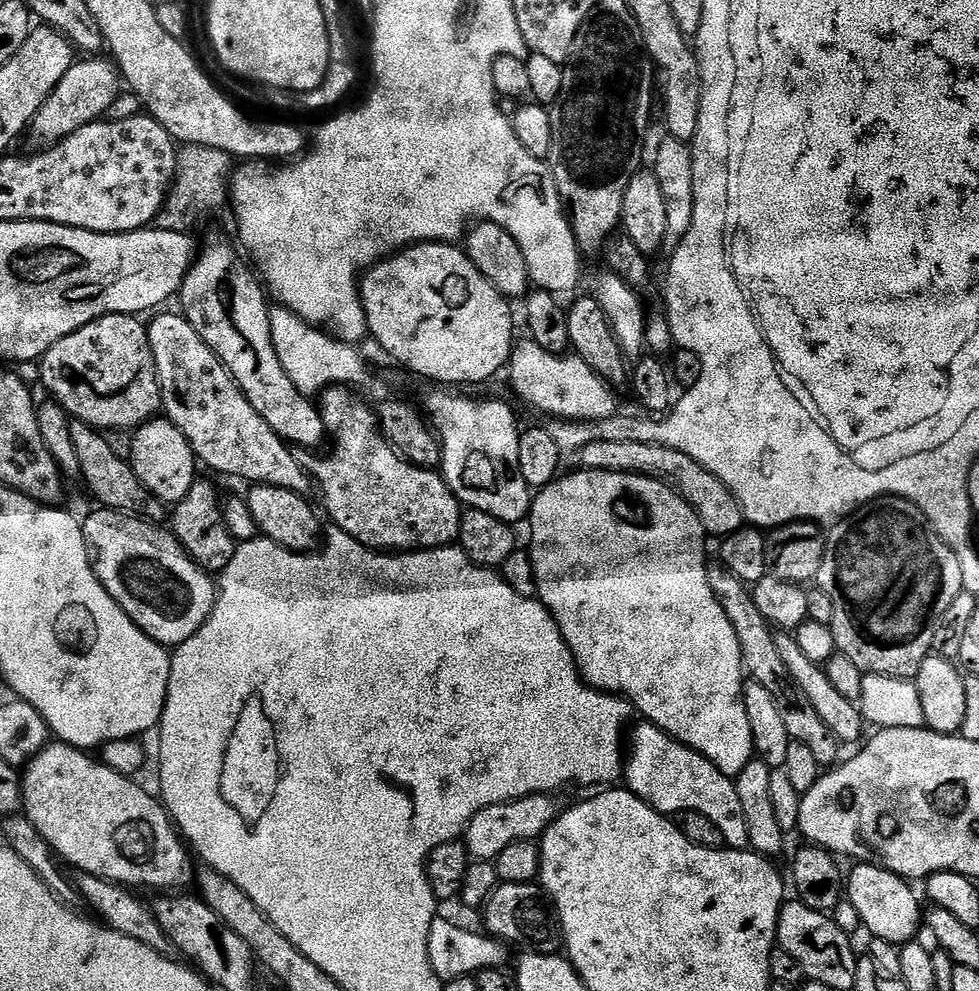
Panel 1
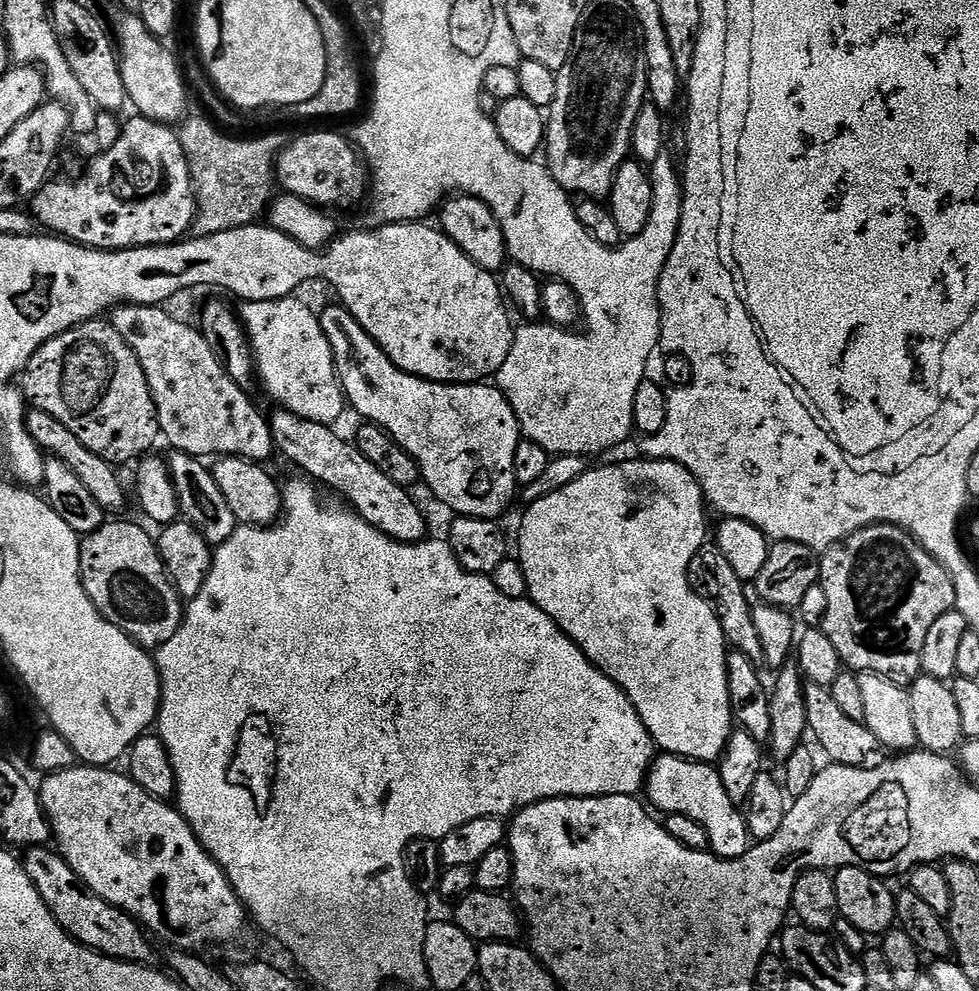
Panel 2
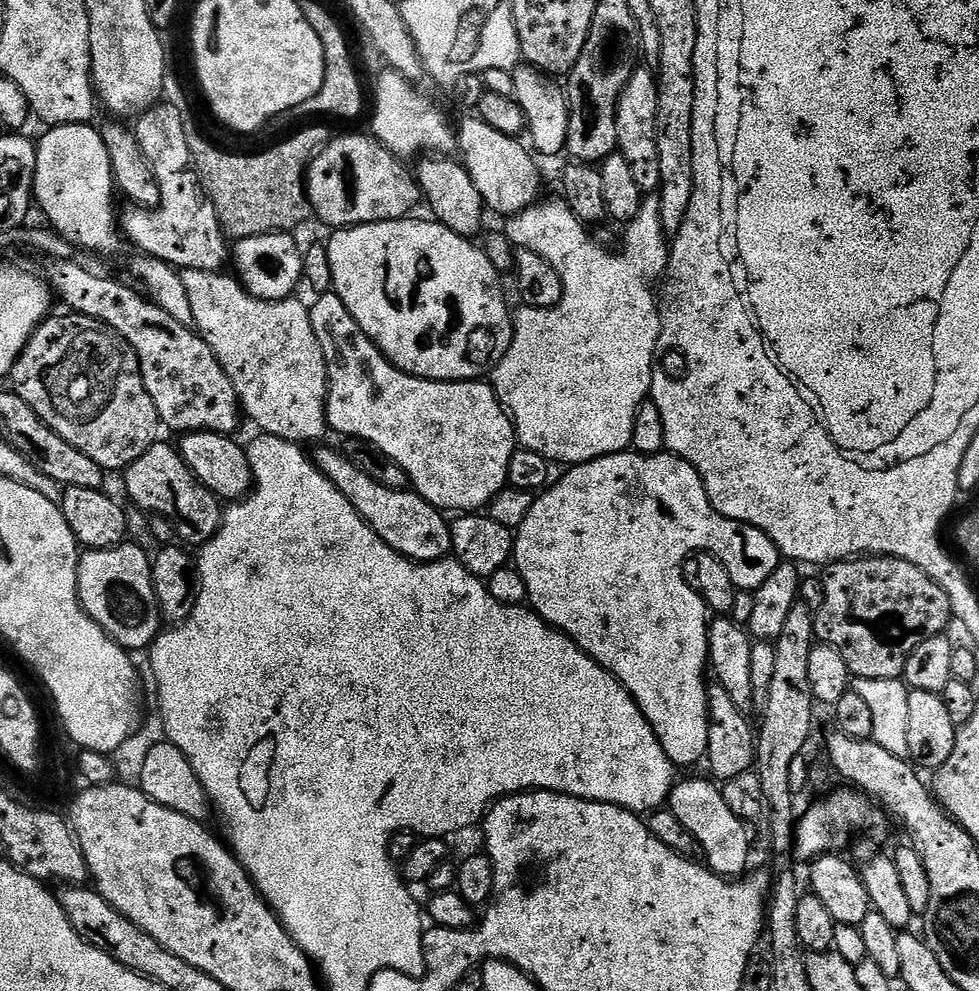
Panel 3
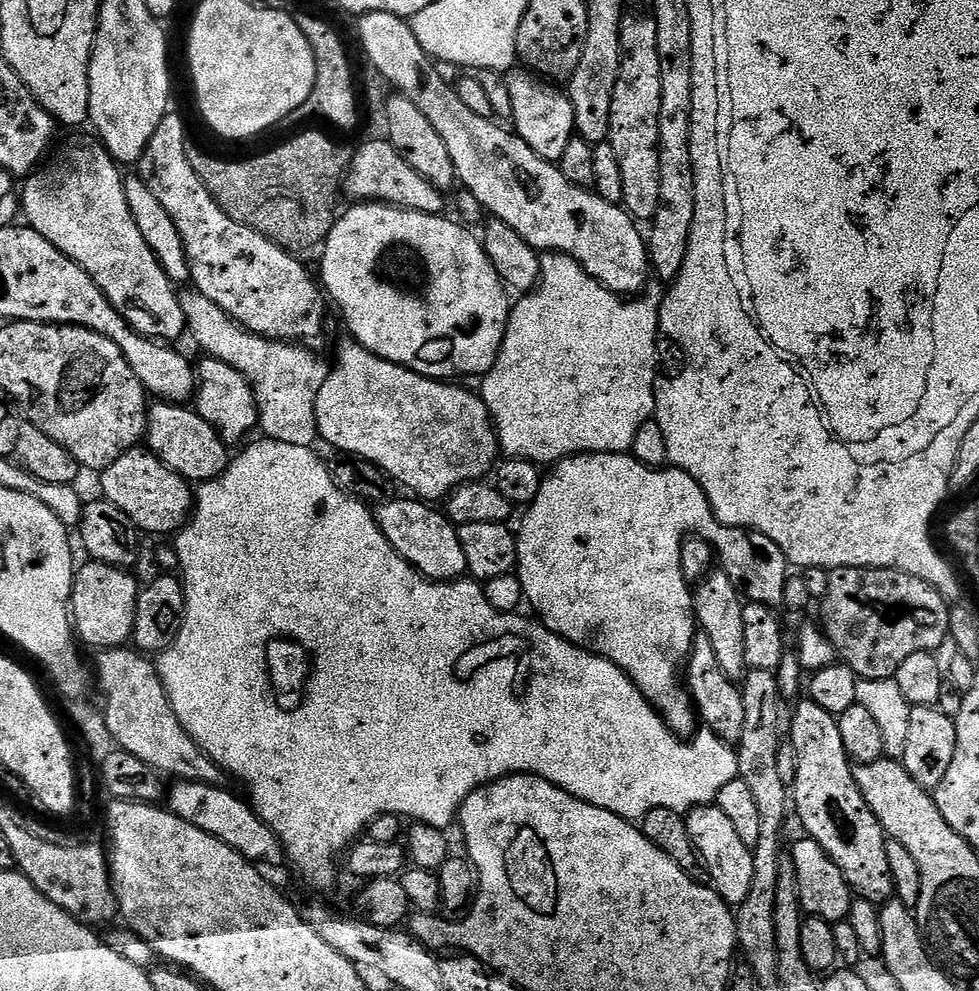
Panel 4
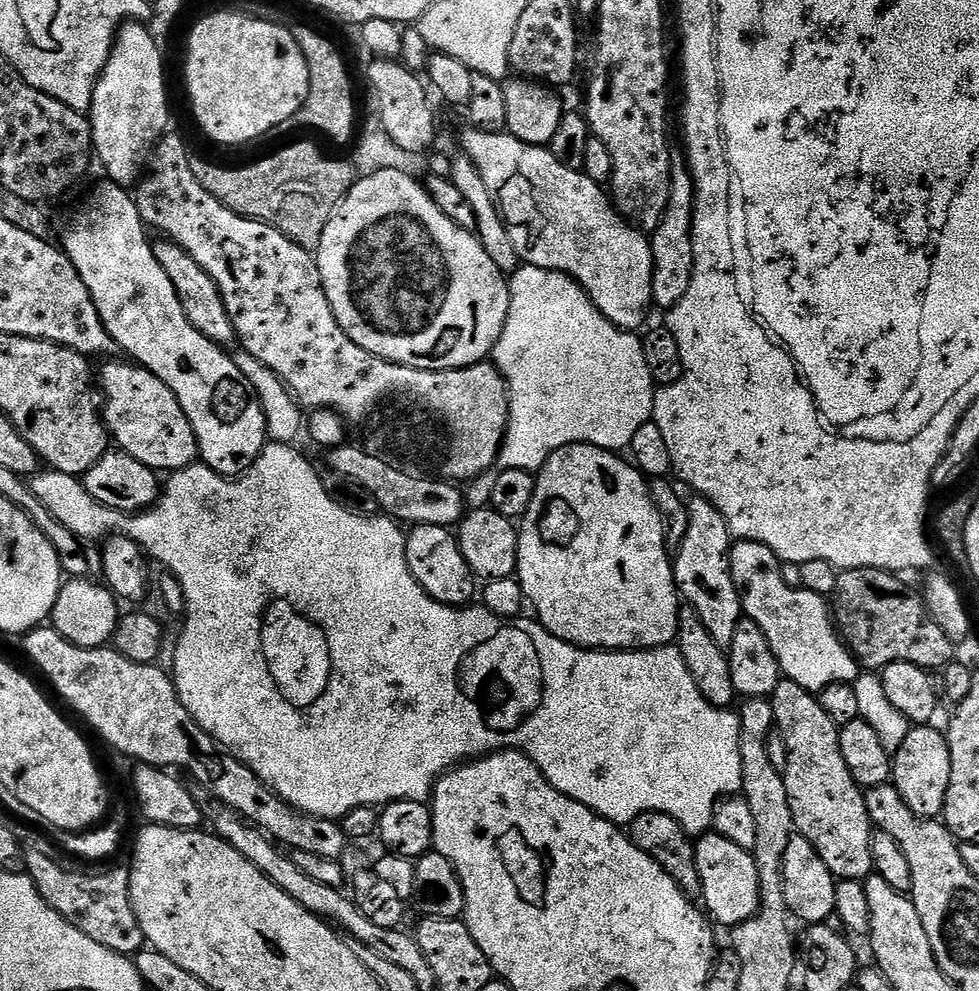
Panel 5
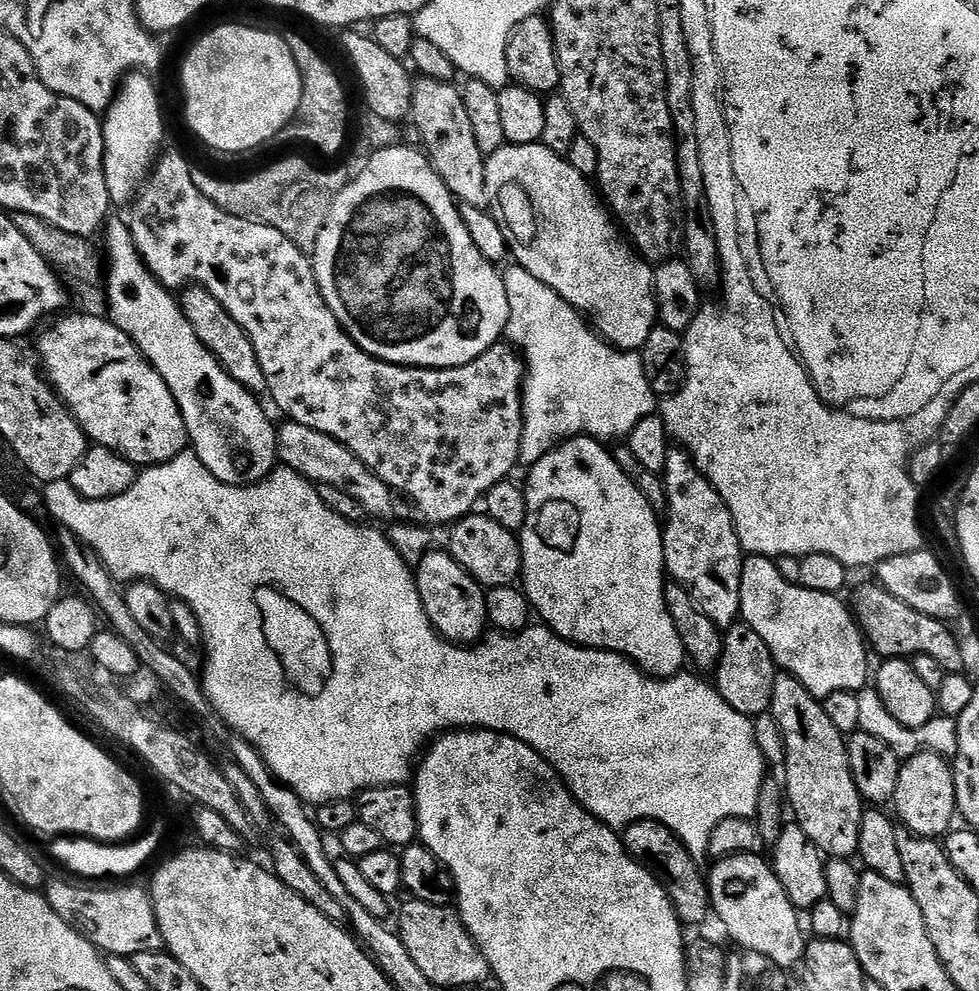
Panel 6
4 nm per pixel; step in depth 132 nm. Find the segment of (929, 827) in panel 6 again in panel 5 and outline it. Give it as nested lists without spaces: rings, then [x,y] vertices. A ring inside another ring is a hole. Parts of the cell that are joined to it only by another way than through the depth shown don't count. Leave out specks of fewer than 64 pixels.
[[[936,726],[909,727],[902,746],[892,757],[891,783],[896,785],[898,794],[914,810],[914,814],[921,818],[936,818],[943,813],[946,802],[946,790],[950,786],[950,746],[948,737]]]

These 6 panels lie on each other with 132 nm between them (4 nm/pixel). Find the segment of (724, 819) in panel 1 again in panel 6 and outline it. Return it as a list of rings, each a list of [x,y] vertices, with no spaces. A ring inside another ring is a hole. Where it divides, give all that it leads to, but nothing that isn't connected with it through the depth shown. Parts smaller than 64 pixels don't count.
[[[756,855],[725,856],[713,863],[716,865],[713,866],[712,873],[709,871],[706,876],[708,896],[712,899],[711,911],[724,923],[729,938],[745,948],[743,949],[745,953],[757,952],[758,955],[773,960],[772,964],[777,969],[792,970],[795,969],[795,964],[797,967],[803,961],[806,947],[804,932],[800,929],[801,913],[790,902],[786,890],[782,890],[782,882],[778,882],[776,871],[772,869],[771,863],[765,857],[763,860]]]

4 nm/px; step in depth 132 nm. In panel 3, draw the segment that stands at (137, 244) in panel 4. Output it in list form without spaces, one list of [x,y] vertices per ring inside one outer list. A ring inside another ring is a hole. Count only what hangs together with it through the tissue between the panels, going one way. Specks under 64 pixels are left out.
[[[57,124],[47,131],[44,137],[39,137],[36,146],[36,177],[32,187],[35,203],[44,211],[45,218],[49,220],[45,221],[52,231],[61,238],[70,241],[78,250],[84,251],[85,248],[92,252],[88,254],[109,258],[122,245],[122,233],[118,227],[110,154],[106,154],[106,142],[102,142],[100,128],[92,124]]]

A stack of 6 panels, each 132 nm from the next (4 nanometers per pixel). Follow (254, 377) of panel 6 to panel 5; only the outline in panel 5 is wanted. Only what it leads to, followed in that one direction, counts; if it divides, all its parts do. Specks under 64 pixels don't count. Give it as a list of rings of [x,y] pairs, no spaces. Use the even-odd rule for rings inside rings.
[[[160,238],[159,241],[157,239],[153,243],[152,249],[154,258],[158,258],[158,266],[162,266],[162,270],[166,270],[166,278],[170,278],[170,282],[174,282],[174,290],[182,302],[182,310],[186,314],[190,326],[194,326],[194,330],[198,330],[216,344],[235,345],[238,337],[230,322],[230,314],[226,310],[224,296],[218,290],[214,278],[210,278],[210,274],[206,274],[206,270],[202,270],[202,266],[198,266],[198,262],[194,262],[192,255],[175,240]]]

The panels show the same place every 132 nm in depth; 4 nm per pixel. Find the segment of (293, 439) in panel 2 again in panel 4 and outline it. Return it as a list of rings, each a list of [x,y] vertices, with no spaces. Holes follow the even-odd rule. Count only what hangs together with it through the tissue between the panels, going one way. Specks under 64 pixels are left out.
[[[419,498],[396,500],[392,504],[392,525],[387,525],[388,541],[400,555],[433,582],[447,582],[461,579],[467,573],[466,554],[462,550],[457,525],[448,519],[443,511],[431,508],[431,503]]]

